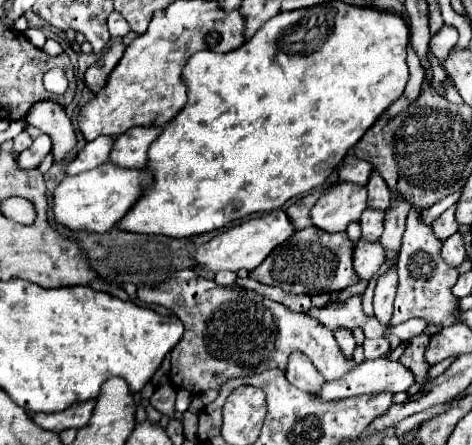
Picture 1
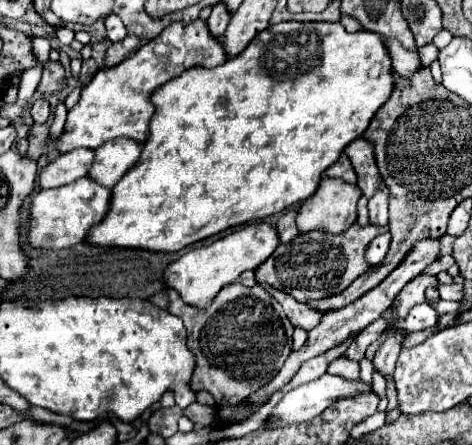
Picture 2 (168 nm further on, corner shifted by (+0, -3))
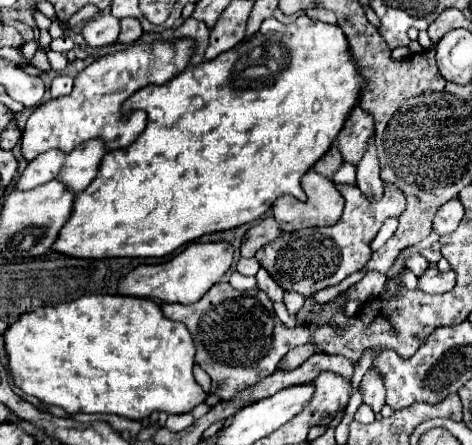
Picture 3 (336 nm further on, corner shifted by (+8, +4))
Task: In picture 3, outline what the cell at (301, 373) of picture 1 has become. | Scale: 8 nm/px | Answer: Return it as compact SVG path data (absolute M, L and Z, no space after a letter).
M286 292L284 294L284 304L291 316L295 316L298 311L296 309L300 310L300 308L303 306L305 301L305 297L301 294L298 294L297 292Z

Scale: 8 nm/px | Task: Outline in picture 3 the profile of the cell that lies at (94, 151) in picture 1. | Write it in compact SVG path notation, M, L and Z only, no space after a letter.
M48 150L44 154L36 156L32 162L28 162L26 170L18 178L16 188L18 190L30 190L30 188L36 188L40 184L54 180L62 170L64 160L66 160L66 154L60 150Z

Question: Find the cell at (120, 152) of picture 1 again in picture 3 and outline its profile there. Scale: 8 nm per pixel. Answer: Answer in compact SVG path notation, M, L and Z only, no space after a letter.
M88 140L76 146L66 156L60 180L64 180L72 192L82 192L94 180L100 168L100 160L106 156L106 152L108 148L104 148L104 140Z

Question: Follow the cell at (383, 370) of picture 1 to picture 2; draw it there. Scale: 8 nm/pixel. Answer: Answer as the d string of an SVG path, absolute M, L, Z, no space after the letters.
M326 373L316 381L288 391L282 401L272 409L268 417L268 427L272 429L278 425L298 425L312 421L330 403L342 399L344 395L354 395L356 391L370 391L370 387L362 381L352 383L348 379L340 379L336 375Z

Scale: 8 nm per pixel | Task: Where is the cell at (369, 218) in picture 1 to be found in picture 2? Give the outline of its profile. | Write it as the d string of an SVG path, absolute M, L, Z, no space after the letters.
M382 183L378 187L378 191L374 193L374 197L368 203L370 209L370 223L372 225L386 225L388 223L388 187Z

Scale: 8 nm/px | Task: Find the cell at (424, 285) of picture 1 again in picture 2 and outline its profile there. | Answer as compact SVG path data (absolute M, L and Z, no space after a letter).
M418 275L416 279L412 279L412 283L408 283L404 287L404 291L400 291L400 295L394 299L394 307L396 307L396 313L398 313L400 319L404 319L414 305L426 301L424 299L424 291L430 285L438 287L438 279L436 277L428 277L428 275Z

